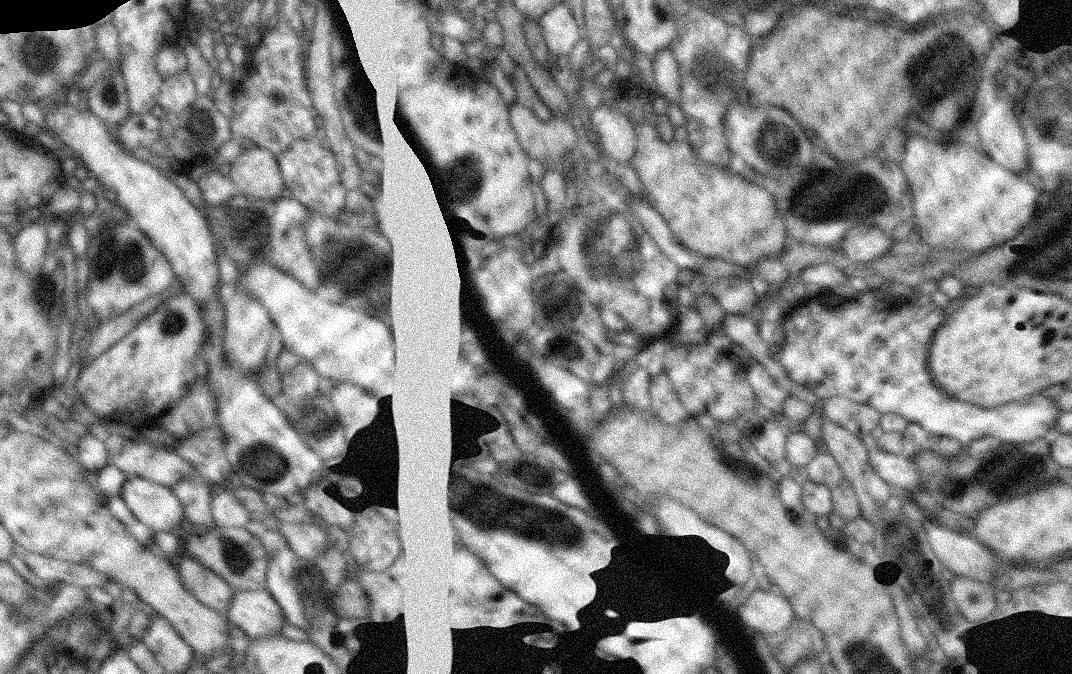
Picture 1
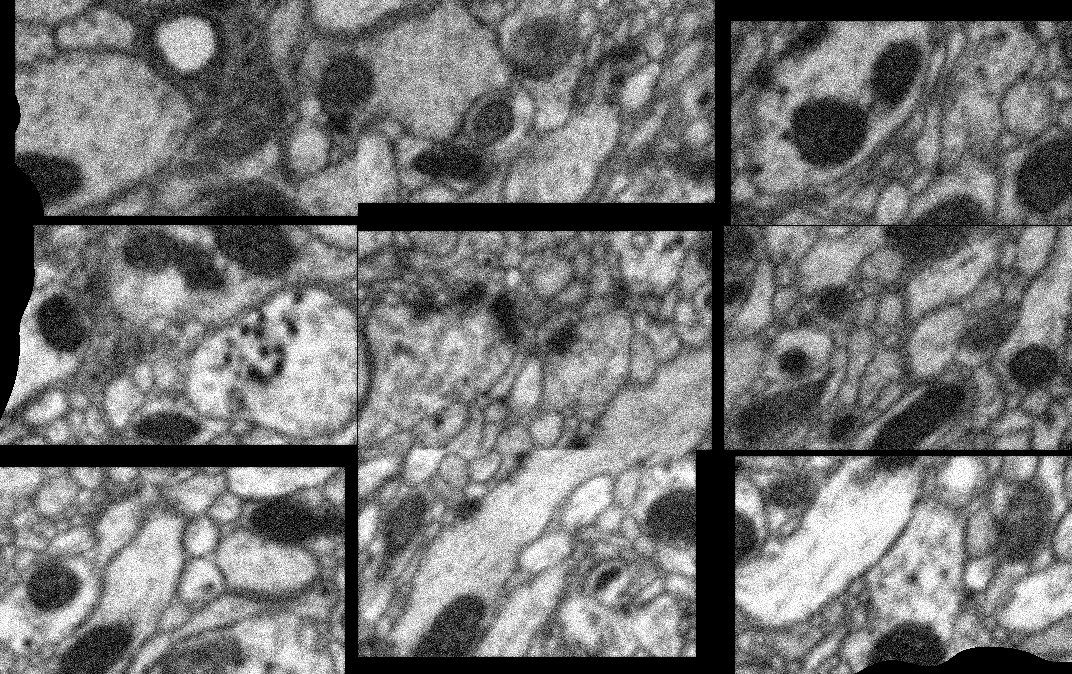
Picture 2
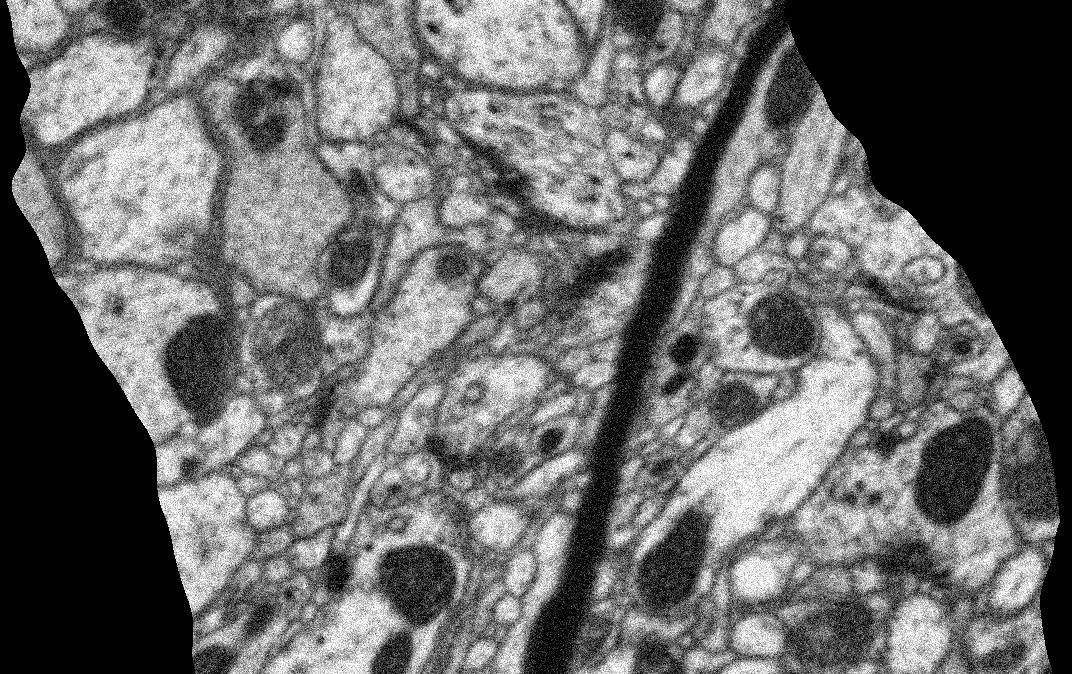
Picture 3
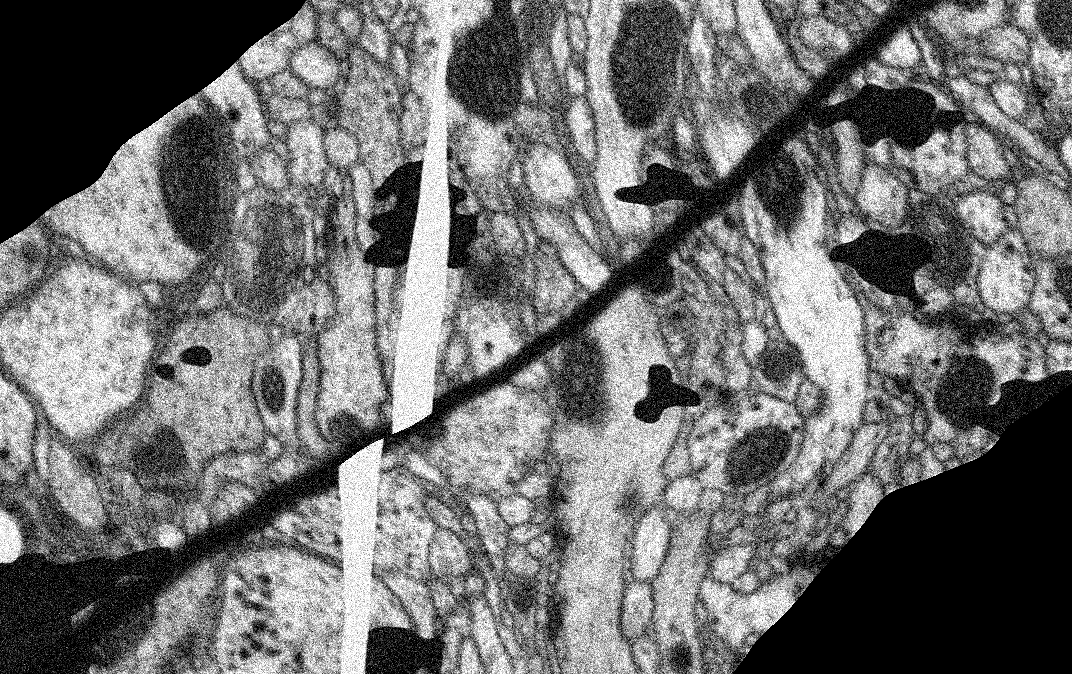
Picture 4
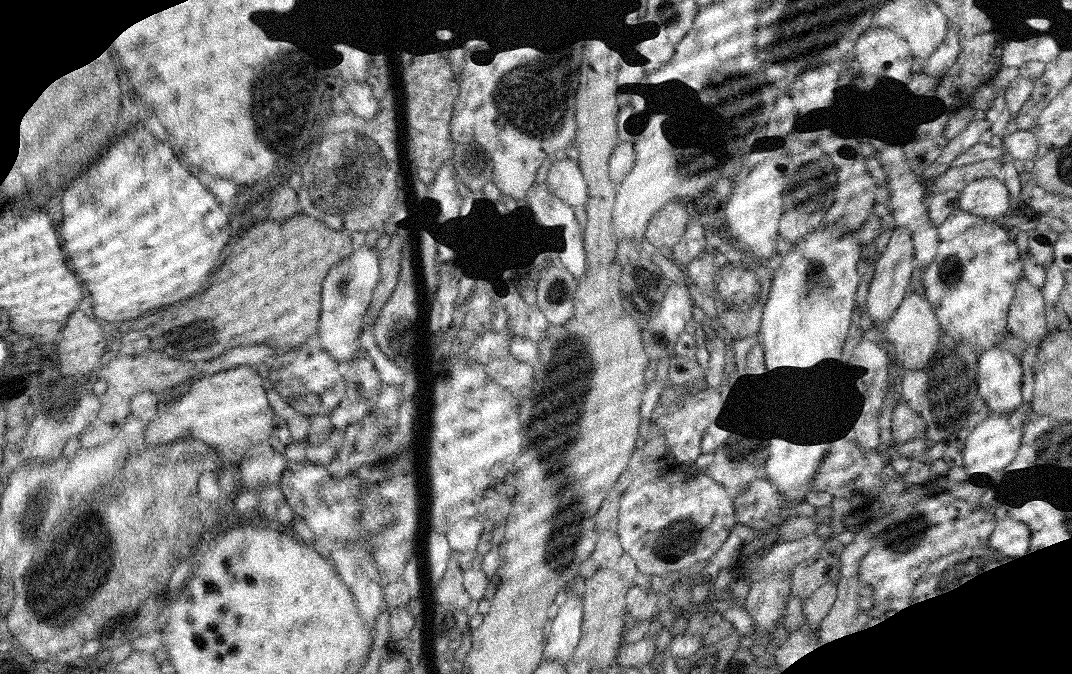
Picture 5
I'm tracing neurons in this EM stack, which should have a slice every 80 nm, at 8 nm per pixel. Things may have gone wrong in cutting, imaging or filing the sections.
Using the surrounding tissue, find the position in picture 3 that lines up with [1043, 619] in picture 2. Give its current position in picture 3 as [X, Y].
[935, 649]

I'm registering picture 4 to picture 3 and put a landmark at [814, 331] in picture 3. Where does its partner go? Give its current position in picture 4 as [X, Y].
[781, 465]

